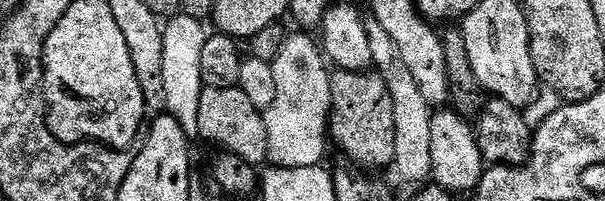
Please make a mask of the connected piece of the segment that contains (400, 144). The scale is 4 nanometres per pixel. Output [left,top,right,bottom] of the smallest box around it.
[368,22,434,185]

